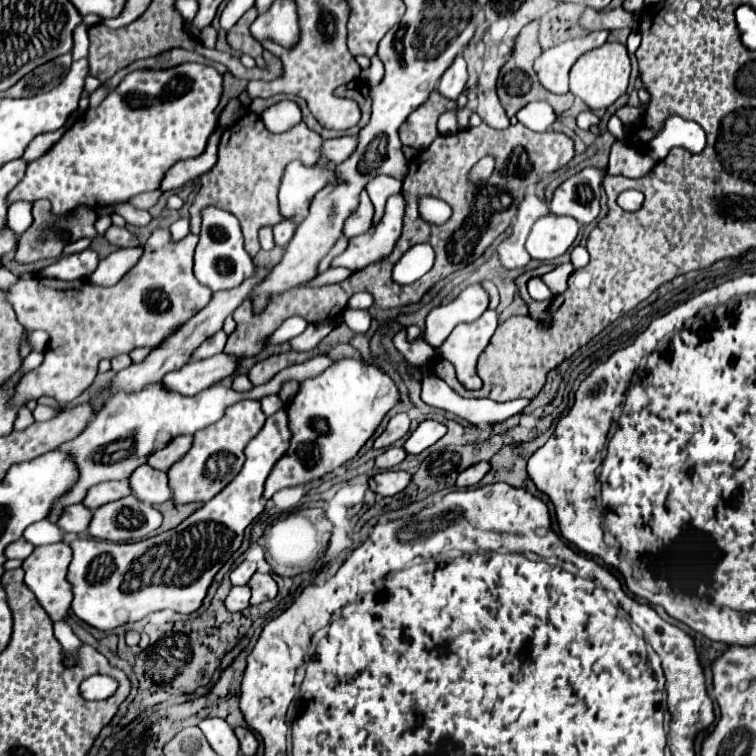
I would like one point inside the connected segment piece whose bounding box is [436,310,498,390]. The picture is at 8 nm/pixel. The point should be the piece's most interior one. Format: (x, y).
(462, 348)

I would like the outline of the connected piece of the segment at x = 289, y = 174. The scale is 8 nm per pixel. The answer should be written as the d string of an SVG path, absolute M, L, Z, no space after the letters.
M300 160L290 162L284 170L278 194L282 216L290 218L304 212L320 188L336 186L336 182L340 182L340 178L336 178L334 168L328 168L326 164L318 162L304 166Z

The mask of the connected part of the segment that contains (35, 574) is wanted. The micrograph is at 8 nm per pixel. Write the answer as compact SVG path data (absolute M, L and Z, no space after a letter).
M50 544L50 546L38 546L38 548L34 548L34 552L22 564L22 568L26 572L26 576L24 576L26 586L34 592L36 600L46 610L46 614L50 616L52 622L66 620L68 612L70 612L72 584L66 578L70 560L72 560L72 550L70 550L68 544Z

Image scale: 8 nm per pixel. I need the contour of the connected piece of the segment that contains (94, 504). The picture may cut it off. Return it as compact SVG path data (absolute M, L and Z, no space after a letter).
M102 482L92 486L88 496L84 498L84 506L90 510L96 510L98 506L104 506L112 500L126 498L130 494L132 494L132 488L128 486L128 482Z

